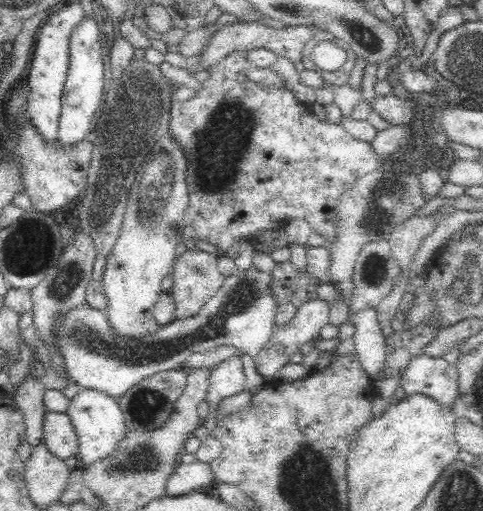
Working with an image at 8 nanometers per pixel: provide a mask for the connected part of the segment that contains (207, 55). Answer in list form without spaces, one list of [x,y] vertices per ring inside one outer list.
[[[246,20],[245,23],[235,23],[235,25],[225,24],[215,33],[215,37],[211,39],[211,43],[208,44],[204,52],[200,55],[198,63],[192,62],[189,67],[191,69],[194,68],[195,71],[207,69],[207,67],[215,65],[217,61],[221,61],[227,53],[231,53],[231,51],[235,51],[235,49],[242,49],[243,51],[249,52],[251,49],[257,49],[259,47],[268,49],[278,57],[287,57],[287,59],[291,59],[293,63],[297,63],[297,61],[302,61],[302,51],[305,45],[307,45],[319,31],[325,30],[321,30],[321,28],[317,28],[317,26],[303,25],[296,27],[286,26],[283,29],[277,30]]]

